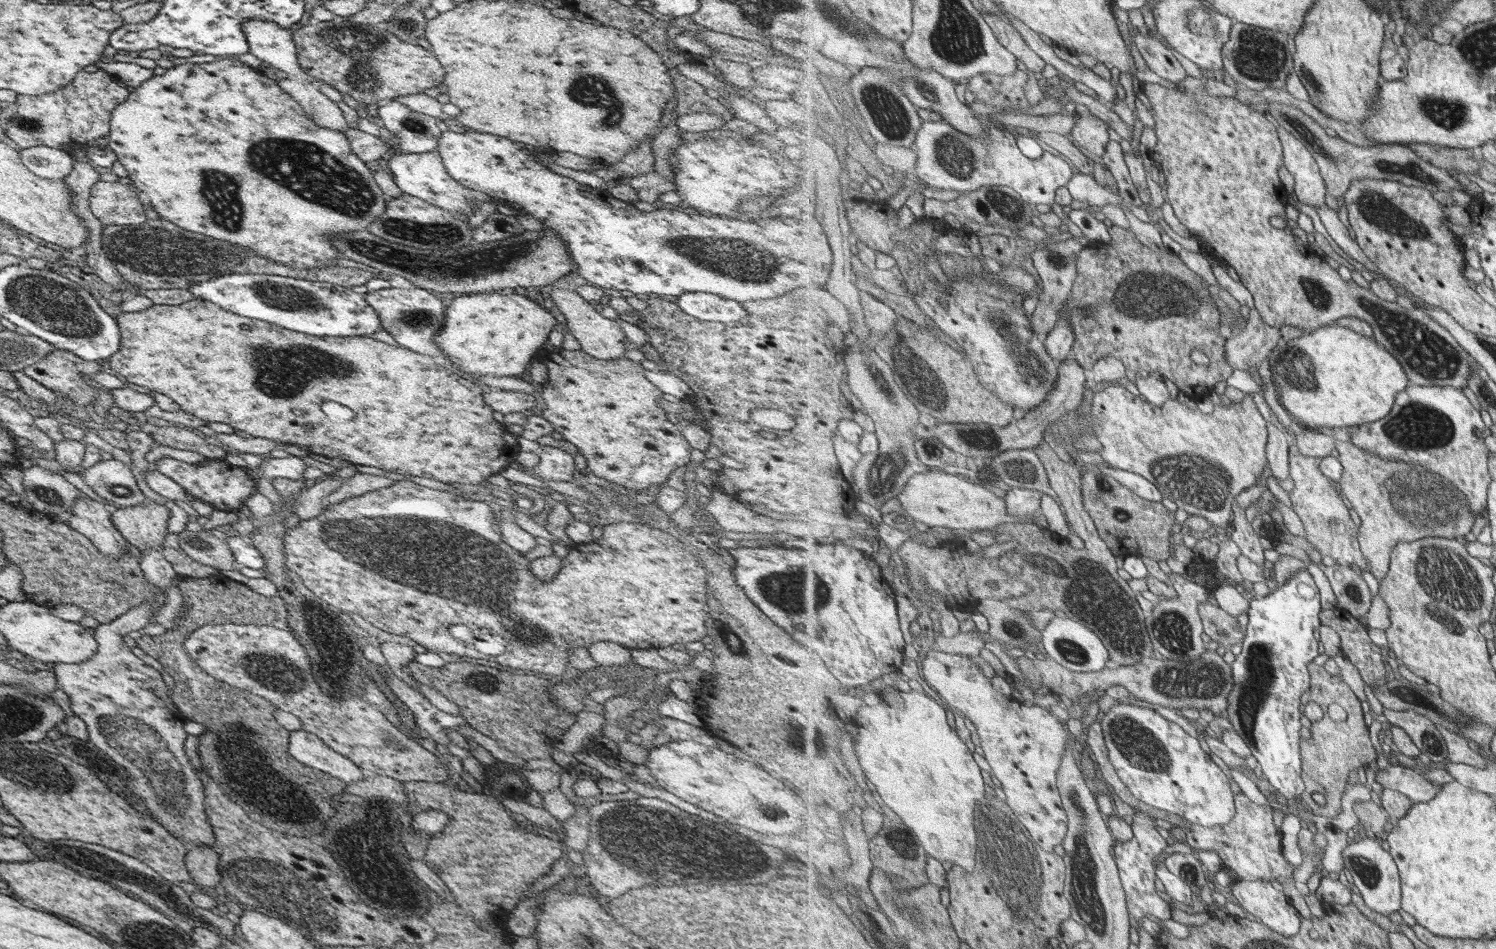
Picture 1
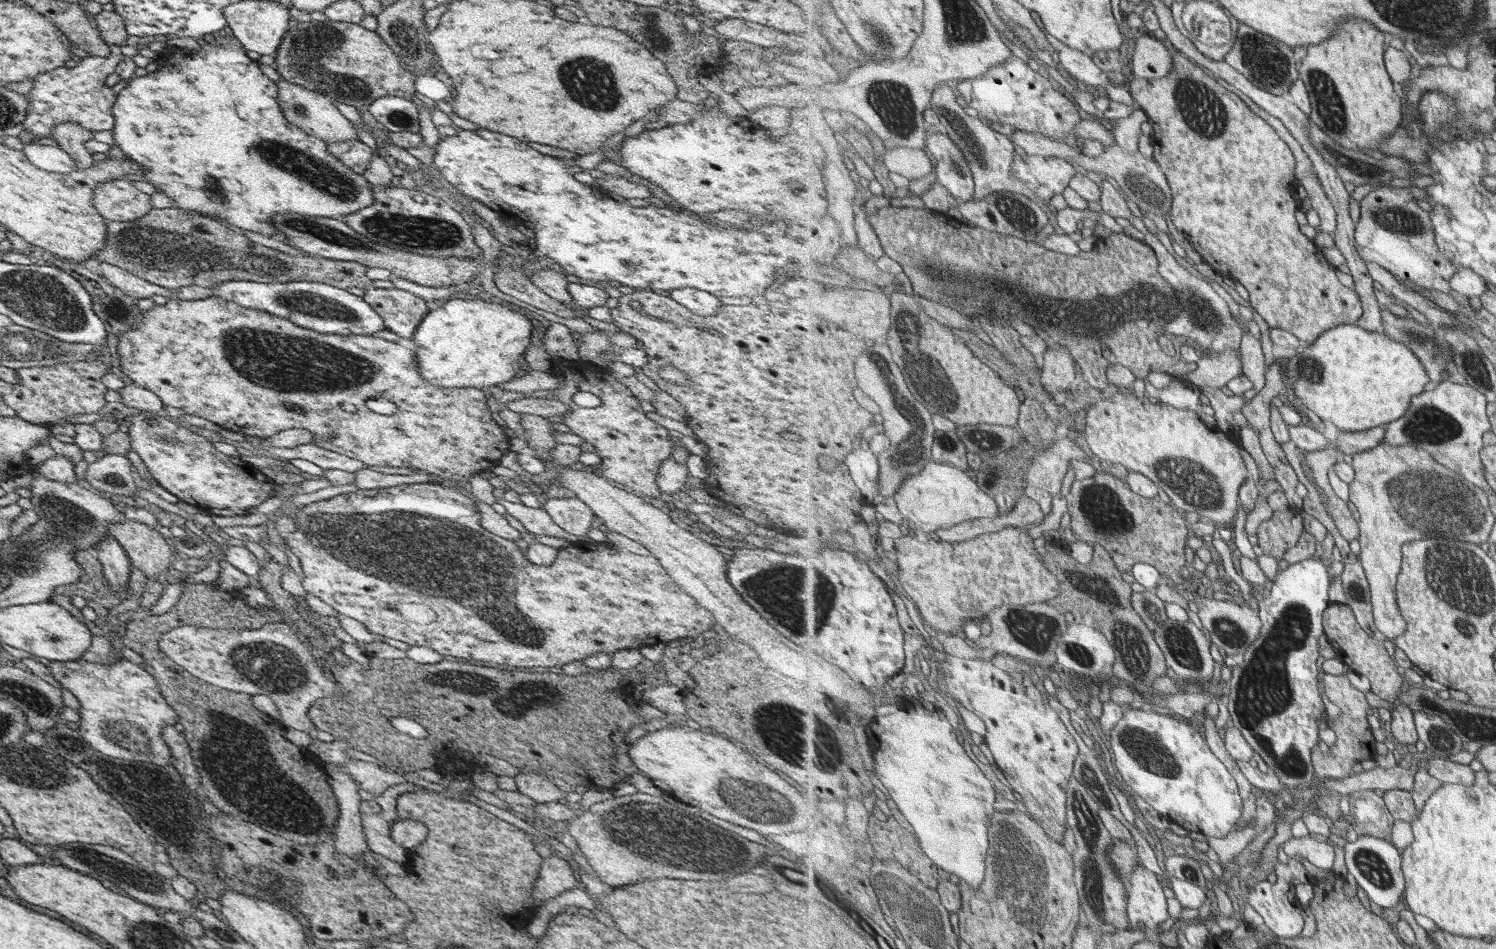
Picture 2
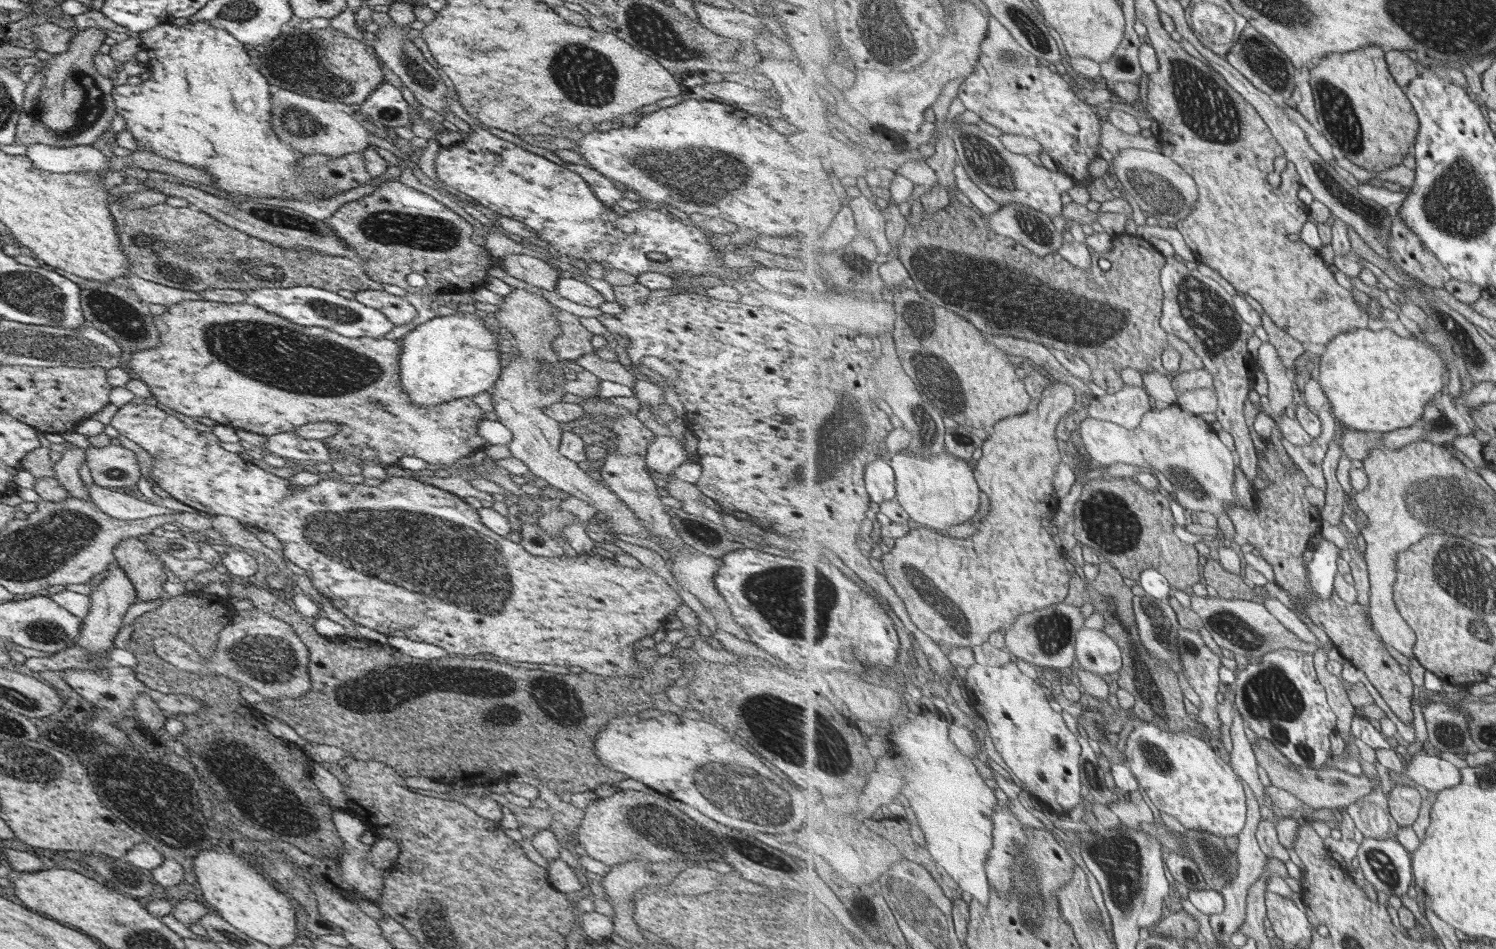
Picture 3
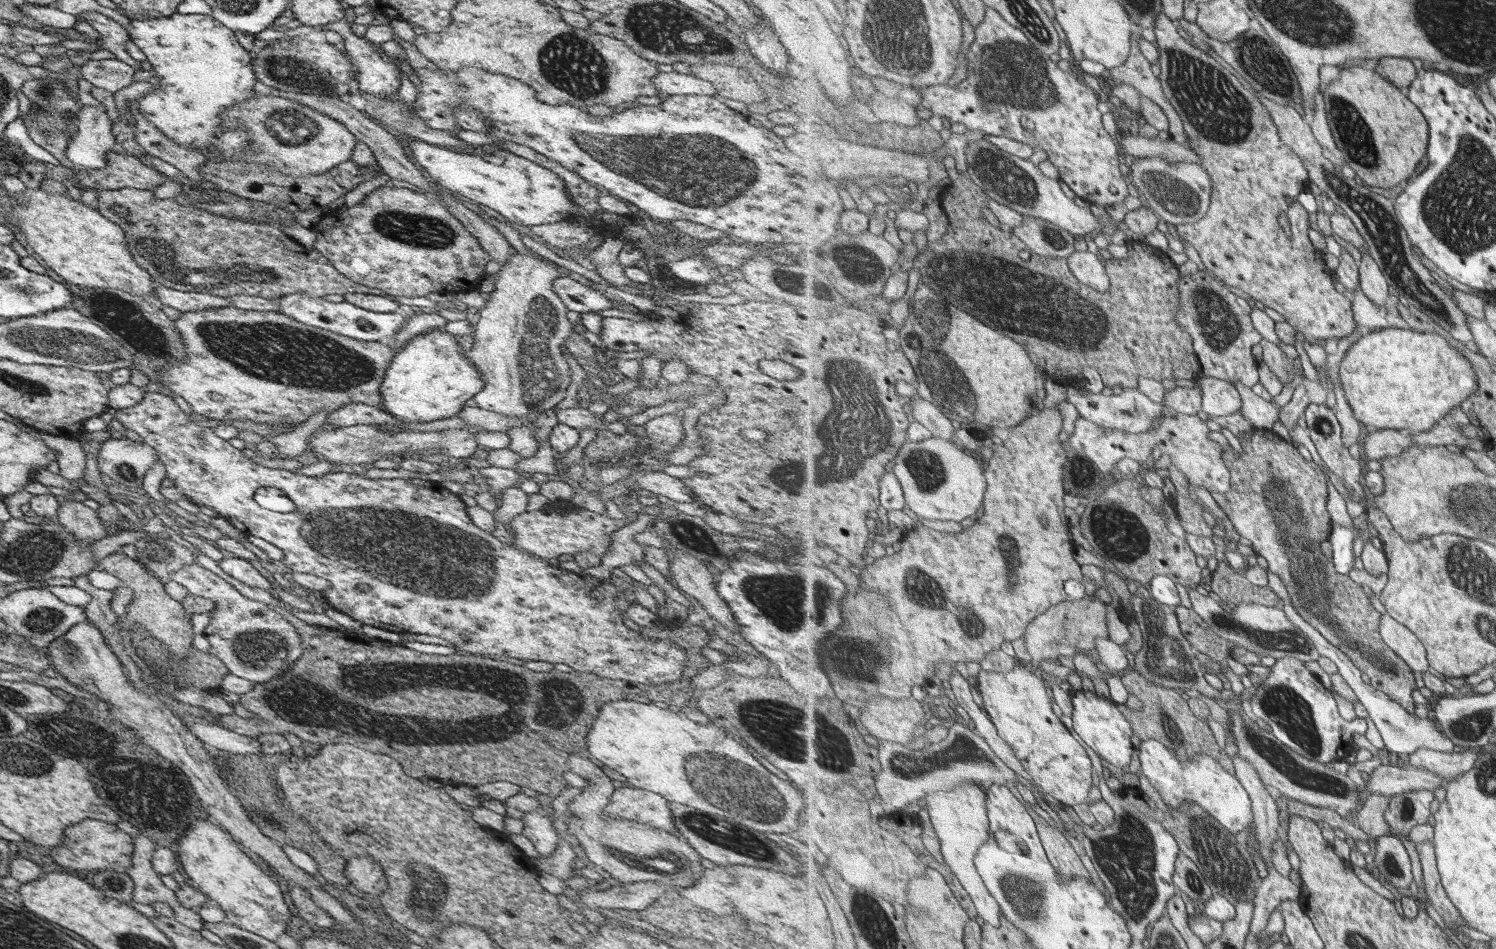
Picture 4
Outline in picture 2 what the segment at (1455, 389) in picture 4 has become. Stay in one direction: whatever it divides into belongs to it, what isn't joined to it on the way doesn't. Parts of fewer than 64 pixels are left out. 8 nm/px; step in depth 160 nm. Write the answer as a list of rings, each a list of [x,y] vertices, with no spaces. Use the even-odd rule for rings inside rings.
[[[1353,324],[1339,325],[1323,333],[1315,342],[1309,343],[1299,356],[1289,358],[1288,367],[1296,378],[1296,396],[1313,419],[1322,423],[1329,421],[1341,432],[1361,432],[1391,425],[1407,414],[1413,397],[1432,386],[1425,366],[1407,345],[1385,332],[1373,332]]]

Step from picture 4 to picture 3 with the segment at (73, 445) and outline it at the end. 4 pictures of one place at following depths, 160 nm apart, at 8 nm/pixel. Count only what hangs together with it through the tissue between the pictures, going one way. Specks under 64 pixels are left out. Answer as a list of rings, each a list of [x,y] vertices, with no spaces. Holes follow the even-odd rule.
[[[76,447],[74,451],[62,451],[61,453],[61,458],[52,466],[54,468],[54,478],[65,488],[67,497],[75,497],[83,499],[83,501],[89,500],[85,487],[77,473],[80,465],[85,462],[84,450]]]

